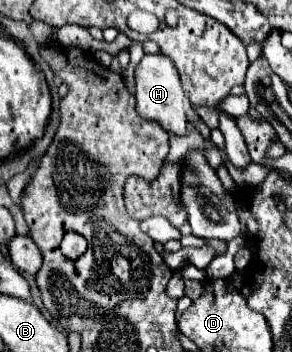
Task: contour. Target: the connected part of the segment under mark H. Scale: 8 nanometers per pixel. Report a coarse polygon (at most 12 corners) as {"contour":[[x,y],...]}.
{"contour":[[163,55],[135,69],[137,113],[185,135],[183,89]]}

